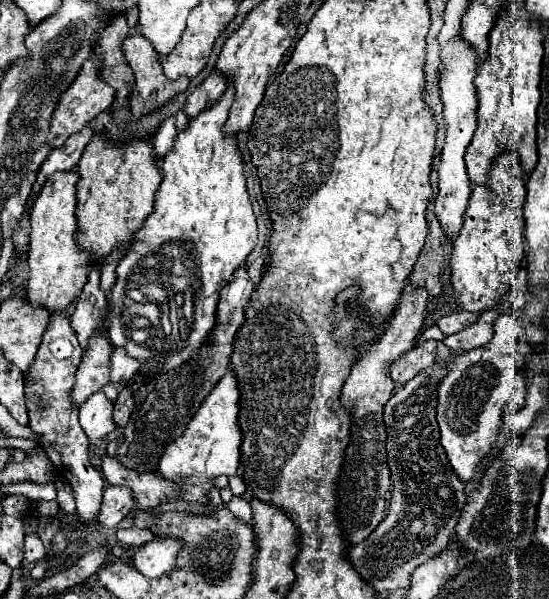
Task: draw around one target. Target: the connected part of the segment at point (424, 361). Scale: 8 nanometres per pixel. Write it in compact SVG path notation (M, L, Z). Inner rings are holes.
M425 340L423 344L415 346L406 352L401 358L393 360L391 364L391 378L397 386L403 386L409 382L417 372L425 370L435 358L435 340Z

